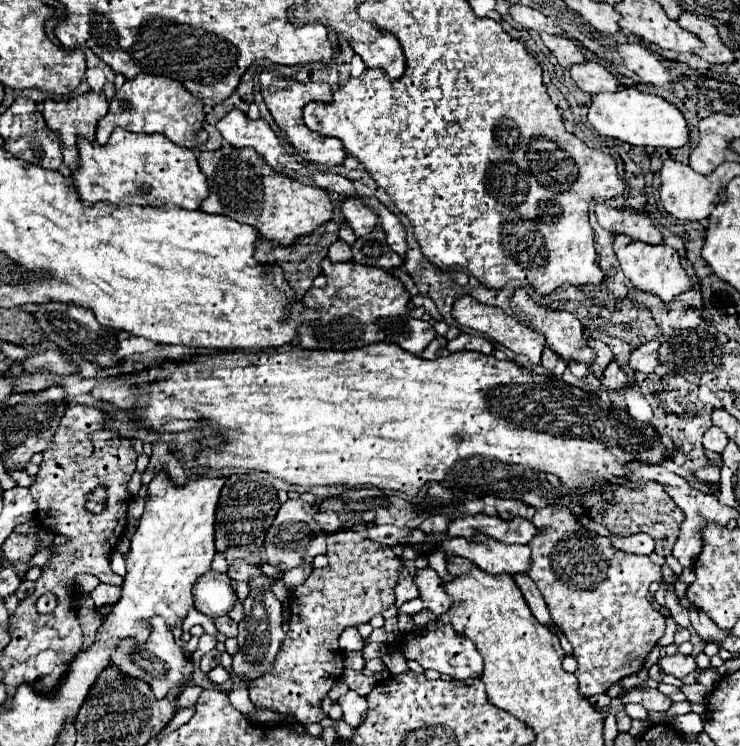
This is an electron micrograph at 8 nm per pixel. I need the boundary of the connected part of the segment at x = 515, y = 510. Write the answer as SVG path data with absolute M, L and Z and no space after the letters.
M505 499L497 501L497 515L501 519L513 519L517 515L531 519L533 513L535 513L535 509L531 505L525 505L523 501L505 501Z

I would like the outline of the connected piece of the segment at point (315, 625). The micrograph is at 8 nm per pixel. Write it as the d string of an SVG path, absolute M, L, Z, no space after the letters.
M351 529L327 533L327 559L329 565L325 569L313 571L301 587L291 591L289 631L281 653L267 675L249 683L249 697L255 705L265 705L303 725L319 723L327 717L321 701L343 671L343 653L339 653L337 645L341 631L369 623L371 617L395 605L395 585L405 567L391 547L369 541Z

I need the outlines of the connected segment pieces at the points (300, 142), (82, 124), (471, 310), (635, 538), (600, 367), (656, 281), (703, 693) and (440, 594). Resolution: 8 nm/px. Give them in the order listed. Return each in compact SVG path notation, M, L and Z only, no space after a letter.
M267 71L261 73L259 81L261 81L261 95L265 99L265 105L271 111L279 129L283 131L285 141L291 145L291 149L297 149L295 155L299 155L305 163L317 163L317 165L323 165L323 167L329 167L329 169L343 165L343 159L345 159L343 143L337 137L321 137L317 133L311 133L305 127L303 117L301 117L303 103L309 103L309 101L315 101L315 99L331 99L331 87L327 83L313 83L313 81L309 81L309 83L285 81L285 79L273 77Z
M85 93L79 97L73 97L69 101L55 101L47 99L43 103L43 117L47 127L51 127L61 137L61 151L63 151L63 165L73 173L79 169L79 153L77 153L77 137L85 137L91 143L95 143L95 127L99 119L109 111L109 103L105 95L101 93Z
M465 295L465 297L461 297L461 299L455 301L455 305L453 305L453 317L455 317L461 325L465 325L465 327L471 327L471 329L475 329L475 331L479 331L479 333L485 333L489 339L493 339L493 341L505 345L505 347L511 349L513 353L527 355L533 365L537 365L537 363L541 361L541 351L543 351L543 347L545 347L545 337L543 337L541 333L529 329L527 325L519 323L517 319L505 315L499 307L483 305L483 303L479 303L479 301L475 301L473 297Z
M609 535L611 543L625 551L625 553L635 553L635 555L651 555L653 553L653 547L655 547L655 541L649 537L649 535Z
M595 339L589 341L589 347L595 349L595 353L597 353L597 359L595 359L595 365L593 365L593 369L597 369L595 375L601 375L605 371L605 367L613 361L613 353L611 353L611 349L605 343L595 341Z
M617 235L615 241L613 241L613 249L615 249L615 255L621 263L621 269L623 269L625 277L633 283L633 287L639 289L639 291L657 295L663 303L669 303L679 293L689 291L693 287L691 279L687 277L687 273L681 267L677 251L667 247L667 245L647 245L647 243L631 241L625 235Z
M697 681L691 685L681 685L681 691L687 695L687 701L695 701L695 703L705 703L709 695L709 689Z
M421 569L415 573L415 583L419 587L419 597L423 601L423 607L431 611L433 615L445 615L451 607L451 597L445 591L445 583L433 569Z

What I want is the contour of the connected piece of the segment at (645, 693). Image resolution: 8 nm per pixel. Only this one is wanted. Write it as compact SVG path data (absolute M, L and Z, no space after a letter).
M633 687L621 695L623 703L639 703L647 711L667 711L671 707L671 699L653 687Z

